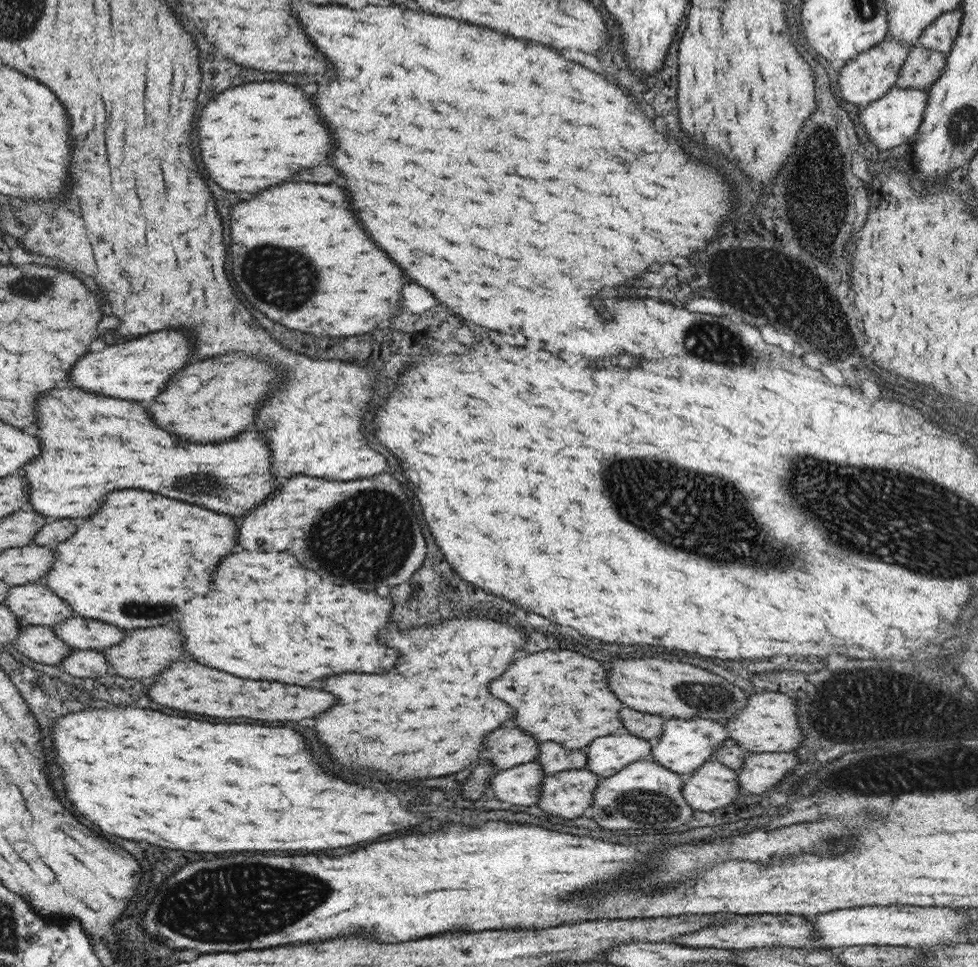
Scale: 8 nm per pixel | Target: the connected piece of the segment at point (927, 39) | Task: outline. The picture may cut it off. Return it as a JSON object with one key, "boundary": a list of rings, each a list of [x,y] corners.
{"boundary":[[[953,9],[939,15],[935,21],[927,25],[918,36],[917,44],[926,49],[939,51],[947,56],[954,43],[961,19],[961,11]]]}

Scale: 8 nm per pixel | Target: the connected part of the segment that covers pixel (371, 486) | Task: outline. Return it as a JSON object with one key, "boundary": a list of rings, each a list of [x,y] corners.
{"boundary":[[[379,474],[373,478],[333,481],[313,478],[305,475],[292,475],[279,482],[279,490],[265,504],[255,506],[247,516],[237,518],[239,538],[237,546],[257,552],[295,552],[297,562],[305,568],[323,570],[323,578],[331,570],[331,580],[335,584],[353,584],[361,590],[373,590],[379,586],[395,586],[405,582],[425,558],[425,540],[419,526],[399,526],[399,524],[417,524],[407,494],[401,490],[401,484],[391,474]]]}

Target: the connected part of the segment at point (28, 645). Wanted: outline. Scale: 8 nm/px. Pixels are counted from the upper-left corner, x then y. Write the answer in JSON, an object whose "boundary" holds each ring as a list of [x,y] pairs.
{"boundary":[[[22,625],[18,637],[10,643],[33,662],[58,665],[73,651],[61,641],[52,627]]]}

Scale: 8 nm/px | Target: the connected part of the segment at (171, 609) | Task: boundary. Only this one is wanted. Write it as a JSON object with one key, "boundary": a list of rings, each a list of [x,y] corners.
{"boundary":[[[115,490],[107,494],[101,508],[85,518],[71,538],[57,544],[55,560],[42,578],[55,595],[72,608],[73,614],[112,624],[124,630],[149,628],[177,622],[179,610],[193,594],[213,590],[211,576],[217,564],[233,552],[237,526],[229,516],[209,512],[205,508],[169,500],[145,490]]]}

